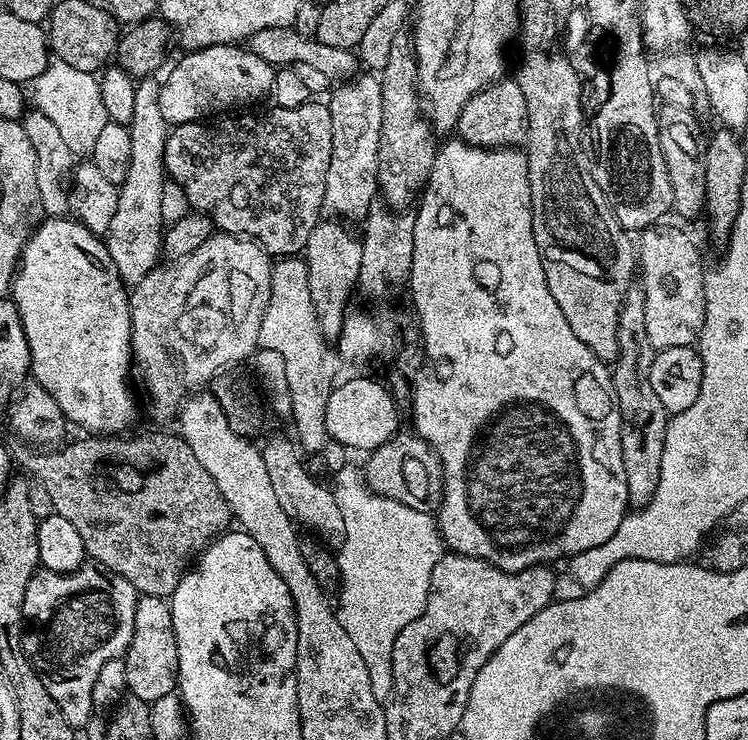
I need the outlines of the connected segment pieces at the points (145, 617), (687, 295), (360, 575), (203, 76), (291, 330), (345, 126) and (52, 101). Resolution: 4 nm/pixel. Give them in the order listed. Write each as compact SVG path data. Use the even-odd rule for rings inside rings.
M137 595L134 606L134 638L122 657L125 664L127 695L152 705L158 698L176 692L178 688L178 642L174 638L174 618L171 603L163 596Z
M653 226L643 229L638 236L638 284L644 297L646 312L646 334L652 347L659 350L670 346L693 347L700 339L704 325L704 273L706 264L700 261L696 244L684 232L676 228Z
M347 466L338 470L334 480L338 510L342 510L342 522L346 522L346 542L338 549L340 604L338 600L336 617L338 622L342 622L342 630L350 634L358 654L362 654L362 662L366 662L374 698L384 702L392 695L394 642L398 634L402 634L402 630L406 630L406 626L410 626L410 622L422 614L428 601L430 574L434 574L434 566L442 555L440 530L429 513L410 510L410 506L402 506L402 502L374 494L365 484L363 471L359 467Z
M219 44L188 50L183 55L160 86L158 106L170 126L204 122L217 114L243 109L243 104L252 104L263 96L265 99L271 93L273 65L262 62L247 46Z
M280 258L273 263L272 277L270 278L270 302L264 311L262 326L260 327L260 344L270 350L276 350L282 356L286 368L286 382L288 392L292 396L291 419L296 419L300 428L323 429L324 407L328 401L330 383L328 384L328 364L324 361L325 337L320 335L320 327L316 324L316 311L310 302L308 289L308 275L303 259Z
M360 74L333 87L326 100L332 123L332 145L330 170L326 170L324 212L344 222L363 222L378 196L376 179L380 161L382 86L375 75L364 75L368 76Z
M52 60L47 70L32 82L32 88L33 105L53 121L73 155L90 154L99 132L110 122L102 103L99 79L91 72L74 71L60 61Z

